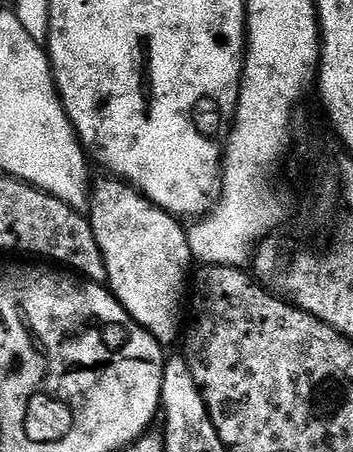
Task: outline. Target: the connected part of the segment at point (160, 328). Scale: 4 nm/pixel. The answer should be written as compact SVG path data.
M115 177L98 180L92 191L90 207L86 209L96 243L102 253L107 271L107 286L130 317L146 329L159 344L179 340L182 333L182 310L193 257L187 243L185 226L179 218L159 208L135 187Z

